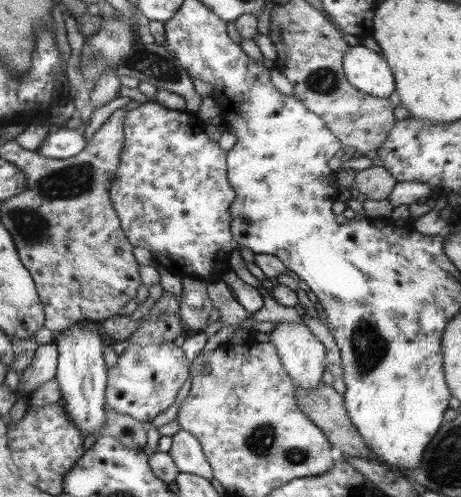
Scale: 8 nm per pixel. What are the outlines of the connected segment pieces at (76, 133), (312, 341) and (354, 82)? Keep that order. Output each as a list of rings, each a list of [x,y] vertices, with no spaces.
[[[61,127],[61,129],[54,128],[48,132],[35,151],[45,158],[61,160],[79,154],[85,144],[82,128]]]
[[[273,322],[274,328],[267,333],[277,356],[292,384],[303,391],[311,391],[320,386],[325,371],[325,347],[304,323]]]
[[[362,44],[348,47],[342,56],[342,69],[347,82],[363,94],[388,98],[395,90],[395,79],[385,57]]]

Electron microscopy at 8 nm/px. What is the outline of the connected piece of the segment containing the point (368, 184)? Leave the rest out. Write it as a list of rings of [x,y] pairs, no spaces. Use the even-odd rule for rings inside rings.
[[[371,166],[356,172],[353,184],[358,192],[361,192],[366,199],[383,200],[391,194],[391,188],[398,182],[393,176],[381,166]]]

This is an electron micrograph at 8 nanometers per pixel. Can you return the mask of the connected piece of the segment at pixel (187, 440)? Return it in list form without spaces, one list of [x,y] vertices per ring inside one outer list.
[[[179,429],[171,436],[172,444],[168,451],[178,472],[195,474],[208,481],[212,478],[212,470],[202,454],[200,443],[186,430]]]

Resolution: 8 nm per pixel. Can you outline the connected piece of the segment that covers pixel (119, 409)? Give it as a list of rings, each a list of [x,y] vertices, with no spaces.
[[[171,341],[153,343],[147,346],[129,345],[117,357],[117,361],[108,368],[106,387],[104,388],[104,402],[113,413],[129,416],[137,422],[150,422],[160,412],[165,411],[174,403],[176,394],[182,384],[190,376],[188,362],[183,355],[183,349]]]

